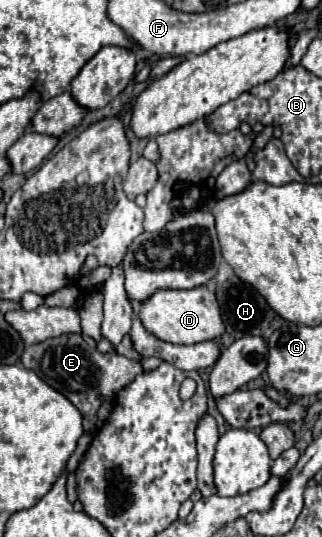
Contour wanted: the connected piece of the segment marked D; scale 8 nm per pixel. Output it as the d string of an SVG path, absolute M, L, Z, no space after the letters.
M198 286L192 290L158 290L146 302L142 302L138 316L146 330L150 330L156 338L172 344L198 344L220 338L226 332L220 304L208 286Z

